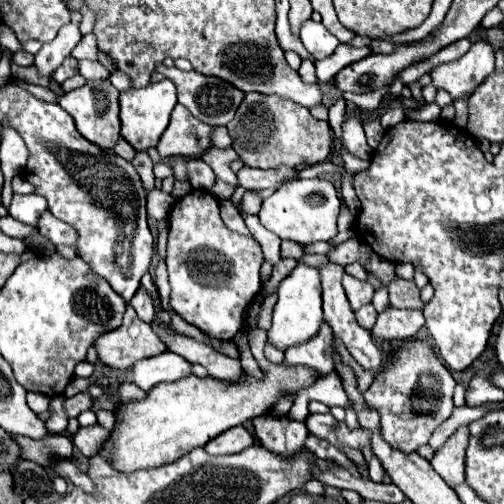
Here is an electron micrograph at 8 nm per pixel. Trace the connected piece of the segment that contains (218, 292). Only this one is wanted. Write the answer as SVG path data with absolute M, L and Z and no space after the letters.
M191 190L187 196L179 198L169 214L169 242L167 242L167 268L171 284L171 308L189 324L197 326L211 338L233 340L235 332L241 330L241 316L245 308L253 302L255 294L261 290L259 270L263 264L261 246L253 236L241 236L231 232L221 216L219 202L207 190Z

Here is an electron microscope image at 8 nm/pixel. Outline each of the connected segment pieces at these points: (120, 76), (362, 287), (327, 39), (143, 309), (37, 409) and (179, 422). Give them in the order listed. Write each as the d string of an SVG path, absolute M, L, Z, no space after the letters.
M119 70L111 73L110 80L113 86L115 86L119 91L125 91L132 86L130 78Z
M347 272L343 274L343 288L345 288L345 294L347 294L353 310L361 308L363 304L369 304L373 298L373 292L375 292L375 288L367 280L357 280Z
M307 20L301 26L301 42L315 60L331 56L339 46L339 40L327 28L313 20Z
M139 288L139 292L131 298L131 306L135 308L137 316L139 316L145 324L153 324L153 322L155 322L155 308L153 308L153 302L151 302L151 298L147 296L145 288Z
M29 392L29 394L27 394L27 404L29 404L29 408L31 408L35 414L47 412L47 410L49 410L49 402L51 402L51 400L43 400L41 394L35 394L35 392Z
M260 328L249 330L248 341L263 378L255 378L253 374L243 372L239 380L225 382L213 376L199 378L191 374L183 380L157 384L155 388L149 390L147 398L121 406L115 412L117 424L113 428L113 432L117 434L115 468L121 472L133 472L139 468L151 468L175 462L193 448L205 446L221 432L251 422L255 416L267 414L273 406L277 406L281 396L297 394L303 388L309 388L317 382L315 376L307 372L307 368L287 368L285 364L275 364L265 358L266 330Z

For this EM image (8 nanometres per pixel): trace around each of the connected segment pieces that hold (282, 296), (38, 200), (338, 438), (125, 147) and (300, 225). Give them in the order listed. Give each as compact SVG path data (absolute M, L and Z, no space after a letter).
M297 264L295 270L279 284L277 304L273 308L273 326L269 328L269 340L281 350L293 344L303 344L317 334L321 320L323 320L321 274L317 268L311 268L307 264Z
M13 194L11 206L9 206L9 214L29 226L37 226L39 224L39 216L47 210L47 200L43 200L43 196L37 194Z
M309 414L305 424L313 436L327 440L339 450L371 448L371 432L367 432L365 428L349 430L345 422L337 422L331 414Z
M121 138L113 150L115 150L115 154L119 154L125 160L133 160L133 156L135 156L135 148L131 148L131 144L127 144L127 140L121 140Z
M323 178L311 180L293 180L283 184L277 192L273 192L261 204L259 220L261 224L275 232L281 240L293 240L301 246L319 242L319 240L333 240L337 236L337 216L339 216L339 196L335 186Z

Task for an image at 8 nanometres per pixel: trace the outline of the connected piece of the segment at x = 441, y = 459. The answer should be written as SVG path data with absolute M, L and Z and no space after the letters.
M461 426L439 452L435 452L431 466L447 484L455 486L465 480L465 452L469 444L469 428Z

